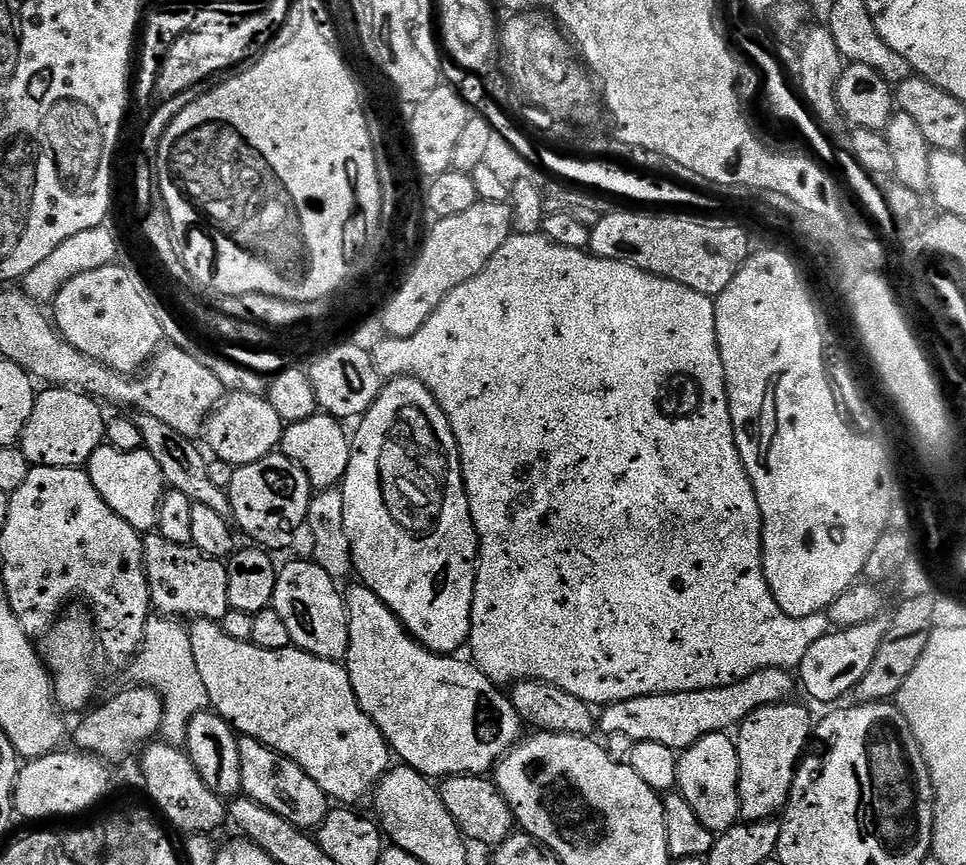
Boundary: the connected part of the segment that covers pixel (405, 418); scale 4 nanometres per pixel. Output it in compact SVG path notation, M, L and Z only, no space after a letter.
M401 376L399 378L392 378L387 381L380 389L380 396L370 406L370 410L364 413L362 419L359 421L360 429L357 430L356 436L351 437L352 441L352 453L350 454L350 466L346 470L342 481L342 493L344 495L345 504L345 530L349 536L349 548L352 551L352 567L355 575L358 574L359 583L365 584L370 590L374 590L374 594L378 594L378 598L382 598L382 602L385 606L392 611L404 624L404 628L414 637L414 639L423 646L428 648L432 652L438 652L441 654L456 654L459 653L459 648L469 643L472 635L472 603L474 602L474 586L476 585L476 565L478 563L478 553L480 551L480 539L476 536L476 527L472 521L472 515L470 514L470 502L468 501L468 495L466 494L466 486L464 485L464 479L462 478L462 470L460 469L460 451L456 445L456 439L452 433L452 427L450 422L446 418L446 414L442 410L442 406L438 406L438 402L434 398L434 394L430 394L430 390L421 380L414 380L410 376Z

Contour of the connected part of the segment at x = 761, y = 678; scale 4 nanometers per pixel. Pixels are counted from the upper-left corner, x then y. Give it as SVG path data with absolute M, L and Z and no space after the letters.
M763 668L750 674L744 680L734 682L730 686L711 688L701 692L668 692L665 696L643 696L630 698L626 702L607 705L604 713L599 713L598 728L608 736L625 736L628 742L641 744L642 742L662 742L662 746L670 746L677 750L689 748L698 742L701 736L708 736L712 732L728 732L735 729L754 710L771 704L783 704L793 699L792 691L797 691L798 684L791 671L783 668Z

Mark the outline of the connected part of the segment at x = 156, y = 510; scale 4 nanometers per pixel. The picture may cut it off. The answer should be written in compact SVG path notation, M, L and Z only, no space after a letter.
M110 443L101 444L89 458L86 471L94 482L94 490L102 494L106 506L118 514L118 518L126 518L130 526L141 534L152 534L160 523L160 503L164 501L166 485L162 466L154 462L154 454L144 447L138 450L118 450Z

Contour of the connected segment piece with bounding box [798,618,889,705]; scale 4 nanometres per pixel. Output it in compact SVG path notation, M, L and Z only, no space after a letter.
M877 618L853 628L829 631L827 636L818 638L818 642L806 650L806 658L802 658L798 669L798 684L802 692L804 688L805 694L820 704L840 702L835 700L842 699L858 686L858 682L862 682L866 670L870 670L870 662L874 662L874 654L878 654L878 646L882 646L888 635L888 620Z

